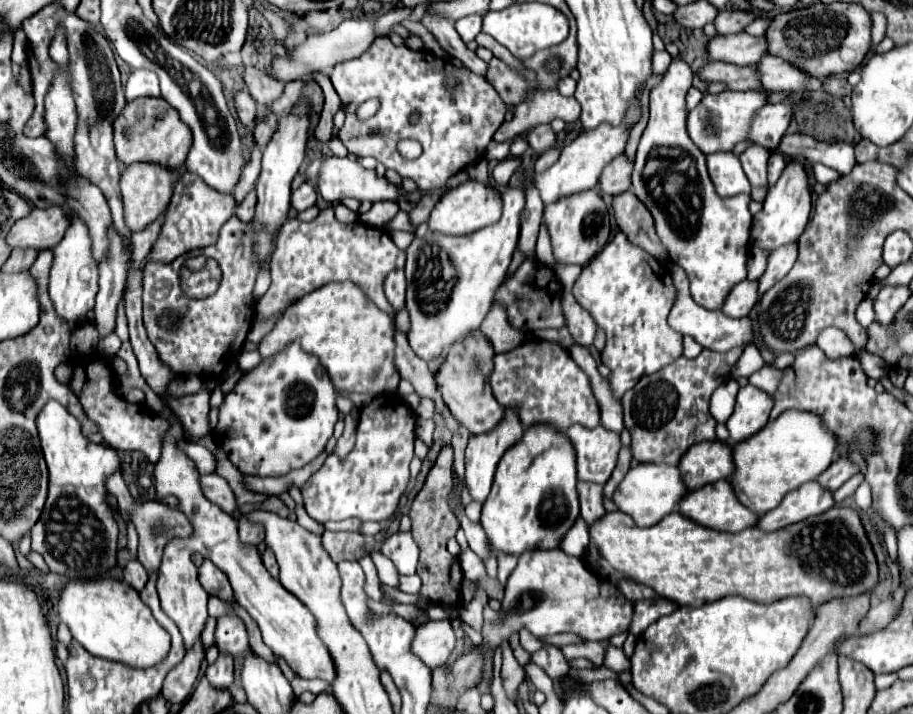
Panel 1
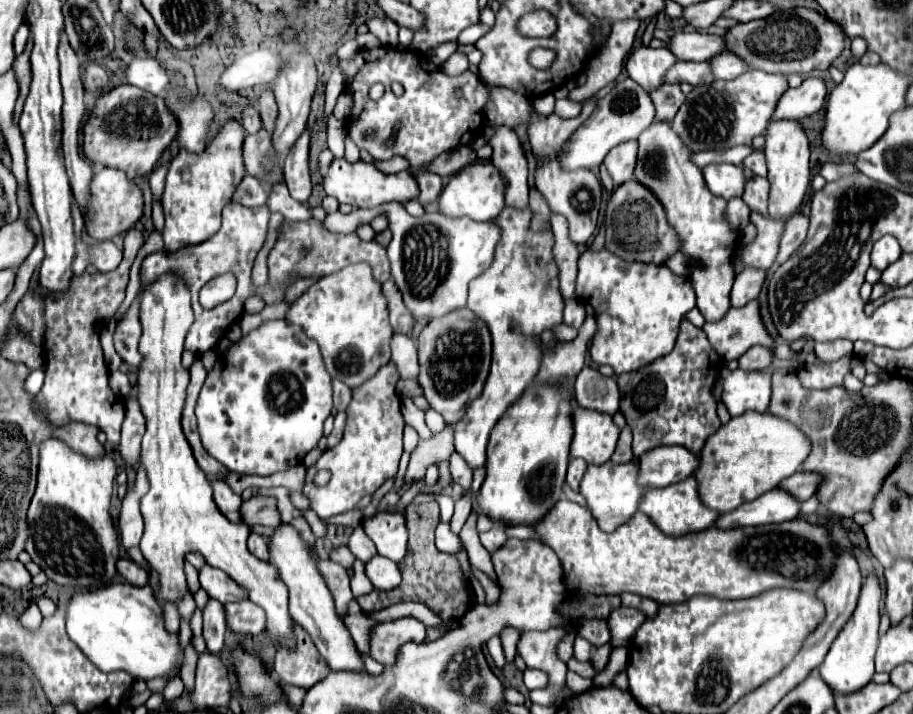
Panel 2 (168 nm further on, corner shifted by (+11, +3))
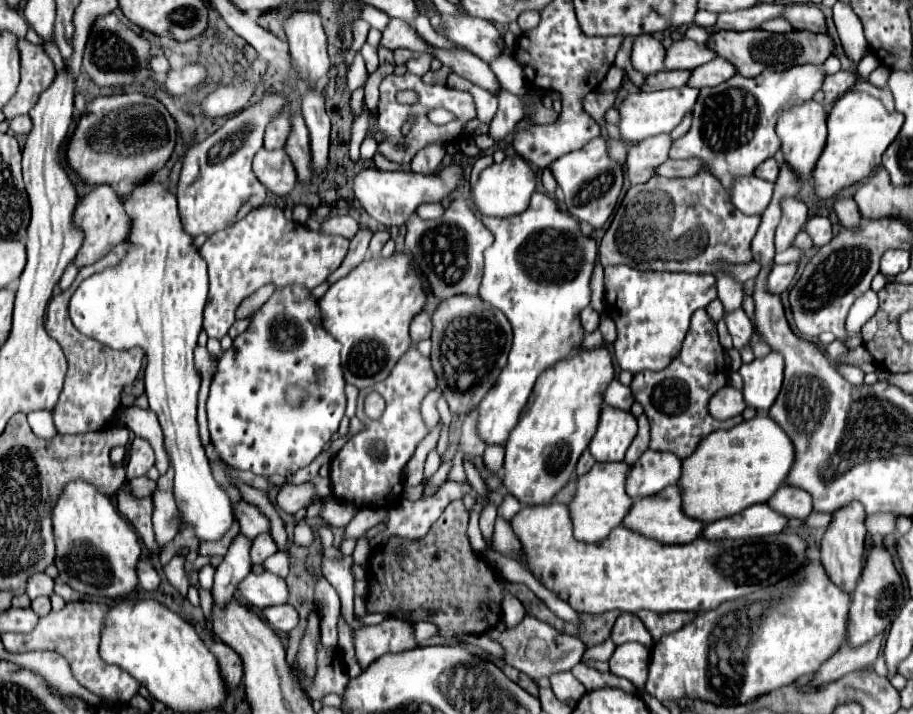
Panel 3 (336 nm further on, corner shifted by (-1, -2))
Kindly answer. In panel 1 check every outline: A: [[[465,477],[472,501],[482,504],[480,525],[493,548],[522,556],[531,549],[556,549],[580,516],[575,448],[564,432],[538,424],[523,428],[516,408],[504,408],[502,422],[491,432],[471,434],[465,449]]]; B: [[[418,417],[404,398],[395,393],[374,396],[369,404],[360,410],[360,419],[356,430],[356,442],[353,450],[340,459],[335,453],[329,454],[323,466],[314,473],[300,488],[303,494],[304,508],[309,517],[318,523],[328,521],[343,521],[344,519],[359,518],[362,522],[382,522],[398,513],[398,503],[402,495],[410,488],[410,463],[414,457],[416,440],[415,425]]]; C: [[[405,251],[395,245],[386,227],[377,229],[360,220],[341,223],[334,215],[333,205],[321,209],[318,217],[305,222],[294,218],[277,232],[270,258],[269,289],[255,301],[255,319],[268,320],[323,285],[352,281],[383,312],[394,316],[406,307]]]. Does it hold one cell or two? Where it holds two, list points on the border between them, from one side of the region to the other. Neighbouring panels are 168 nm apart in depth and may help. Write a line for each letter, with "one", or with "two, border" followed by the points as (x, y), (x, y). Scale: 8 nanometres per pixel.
A: two, border (524, 428), (521, 438), (498, 461), (490, 491), (486, 499), (481, 503)
B: one
C: two, border (403, 270), (400, 268), (393, 269), (383, 281), (384, 295), (394, 313)

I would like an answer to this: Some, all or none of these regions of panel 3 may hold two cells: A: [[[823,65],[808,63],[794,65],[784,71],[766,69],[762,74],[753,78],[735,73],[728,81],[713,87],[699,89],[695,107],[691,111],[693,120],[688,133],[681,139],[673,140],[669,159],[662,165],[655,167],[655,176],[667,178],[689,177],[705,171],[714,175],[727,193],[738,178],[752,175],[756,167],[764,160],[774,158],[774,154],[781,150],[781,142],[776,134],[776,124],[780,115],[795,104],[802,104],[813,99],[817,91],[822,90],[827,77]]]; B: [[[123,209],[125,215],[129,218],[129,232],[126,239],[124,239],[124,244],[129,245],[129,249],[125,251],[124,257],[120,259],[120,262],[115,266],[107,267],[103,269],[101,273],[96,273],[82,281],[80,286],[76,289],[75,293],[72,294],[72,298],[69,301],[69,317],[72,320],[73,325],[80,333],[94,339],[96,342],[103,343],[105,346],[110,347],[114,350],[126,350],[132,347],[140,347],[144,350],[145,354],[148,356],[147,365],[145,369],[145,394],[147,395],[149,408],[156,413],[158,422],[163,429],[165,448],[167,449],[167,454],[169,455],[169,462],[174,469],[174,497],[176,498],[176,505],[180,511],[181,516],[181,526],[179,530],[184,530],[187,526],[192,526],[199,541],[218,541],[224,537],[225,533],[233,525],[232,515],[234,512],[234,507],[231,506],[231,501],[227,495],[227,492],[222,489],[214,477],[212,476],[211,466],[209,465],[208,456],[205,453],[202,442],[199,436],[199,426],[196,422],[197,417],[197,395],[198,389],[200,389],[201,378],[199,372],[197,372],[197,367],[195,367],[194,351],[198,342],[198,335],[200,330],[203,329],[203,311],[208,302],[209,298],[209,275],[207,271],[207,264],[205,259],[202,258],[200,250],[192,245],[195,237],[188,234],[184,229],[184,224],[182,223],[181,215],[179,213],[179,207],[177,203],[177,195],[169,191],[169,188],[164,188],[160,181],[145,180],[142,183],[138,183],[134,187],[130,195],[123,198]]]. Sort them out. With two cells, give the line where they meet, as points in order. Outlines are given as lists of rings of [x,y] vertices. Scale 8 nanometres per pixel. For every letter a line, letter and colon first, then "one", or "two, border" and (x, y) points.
A: two, border (669, 158), (688, 159), (695, 157), (705, 170)
B: one

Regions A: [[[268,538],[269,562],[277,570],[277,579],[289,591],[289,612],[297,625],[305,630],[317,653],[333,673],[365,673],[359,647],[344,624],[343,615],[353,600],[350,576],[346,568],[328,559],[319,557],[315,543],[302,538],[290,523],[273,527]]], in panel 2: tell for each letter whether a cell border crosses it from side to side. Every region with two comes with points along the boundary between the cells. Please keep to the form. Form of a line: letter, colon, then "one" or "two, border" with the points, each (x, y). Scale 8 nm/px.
A: two, border (319, 557), (317, 559), (317, 568), (326, 582), (333, 598), (335, 609), (342, 615)

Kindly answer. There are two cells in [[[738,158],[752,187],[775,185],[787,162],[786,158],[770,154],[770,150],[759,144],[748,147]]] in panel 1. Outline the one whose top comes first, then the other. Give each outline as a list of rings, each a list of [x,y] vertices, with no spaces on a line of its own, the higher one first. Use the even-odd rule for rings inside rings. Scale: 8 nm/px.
[[[753,144],[738,156],[752,187],[768,186],[767,163],[769,156],[770,150],[759,144]]]
[[[770,154],[767,163],[768,168],[768,186],[775,185],[781,172],[785,168],[787,159],[778,154]]]

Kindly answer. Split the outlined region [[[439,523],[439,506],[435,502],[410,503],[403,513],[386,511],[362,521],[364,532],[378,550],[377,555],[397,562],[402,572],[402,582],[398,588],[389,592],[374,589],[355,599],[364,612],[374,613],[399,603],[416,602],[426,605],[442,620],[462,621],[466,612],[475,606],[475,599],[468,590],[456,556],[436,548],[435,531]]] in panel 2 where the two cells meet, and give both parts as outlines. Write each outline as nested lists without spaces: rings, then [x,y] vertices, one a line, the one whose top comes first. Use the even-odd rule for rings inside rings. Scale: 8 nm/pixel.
[[[435,502],[419,505],[410,503],[403,511],[403,515],[407,522],[408,539],[406,556],[398,563],[402,572],[400,586],[389,592],[374,589],[365,596],[358,596],[355,599],[356,603],[364,612],[374,613],[399,603],[416,602],[426,605],[442,620],[462,621],[466,612],[475,606],[475,599],[468,590],[456,556],[436,548],[435,531],[441,523],[438,504]]]
[[[388,511],[376,513],[374,516],[366,518],[361,524],[364,532],[366,532],[368,538],[374,543],[376,550],[378,550],[377,555],[389,558],[389,560],[397,563],[404,559],[407,553],[408,530],[403,513],[396,514]]]

